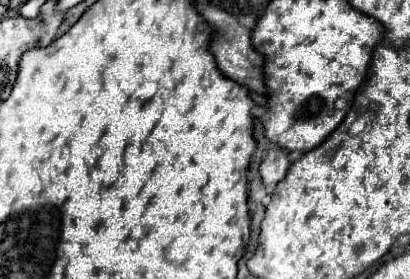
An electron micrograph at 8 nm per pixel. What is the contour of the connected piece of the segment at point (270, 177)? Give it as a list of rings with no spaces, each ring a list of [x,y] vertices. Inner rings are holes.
[[[276,147],[276,149],[270,149],[268,155],[264,157],[262,165],[260,165],[260,175],[262,175],[262,181],[268,185],[268,187],[274,187],[278,181],[284,179],[286,171],[290,167],[290,159],[288,159],[288,151]]]

